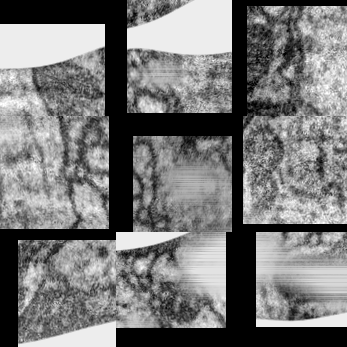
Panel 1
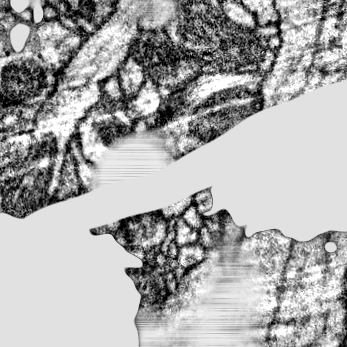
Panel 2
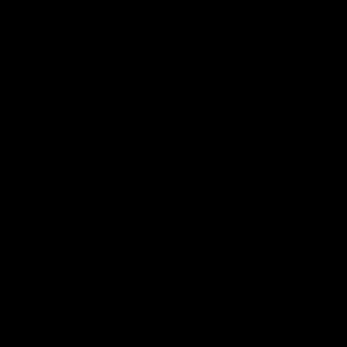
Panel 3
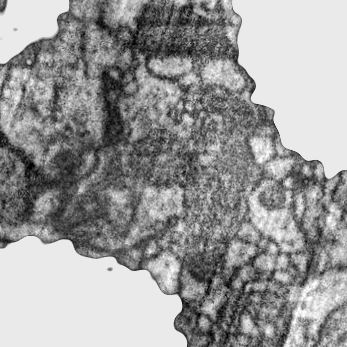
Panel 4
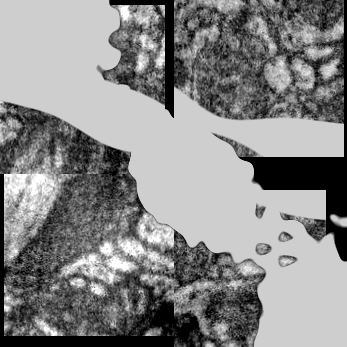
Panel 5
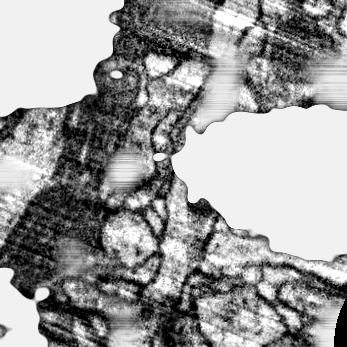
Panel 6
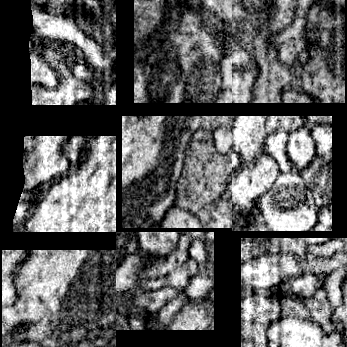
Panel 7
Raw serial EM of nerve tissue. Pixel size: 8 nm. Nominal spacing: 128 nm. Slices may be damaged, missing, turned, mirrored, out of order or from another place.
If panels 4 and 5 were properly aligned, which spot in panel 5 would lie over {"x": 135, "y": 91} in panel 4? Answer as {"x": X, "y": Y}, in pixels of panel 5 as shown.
{"x": 144, "y": 25}

